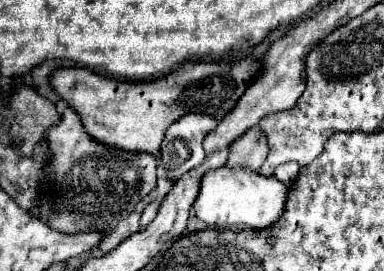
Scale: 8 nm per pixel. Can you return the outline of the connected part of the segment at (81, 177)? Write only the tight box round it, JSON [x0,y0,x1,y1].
[41,108,157,232]

